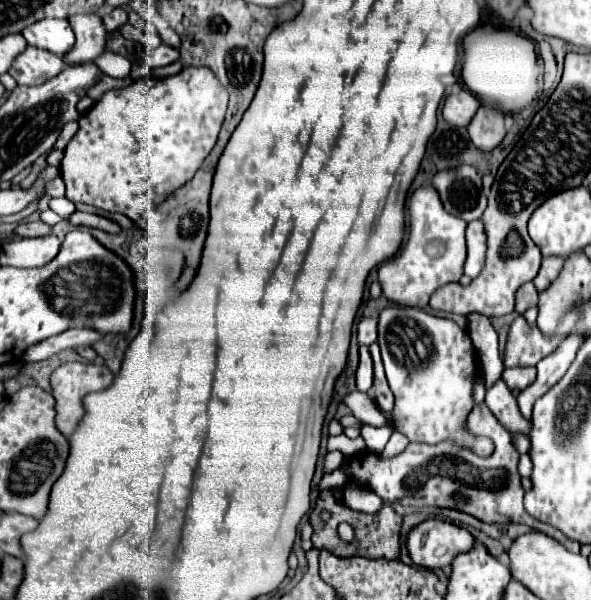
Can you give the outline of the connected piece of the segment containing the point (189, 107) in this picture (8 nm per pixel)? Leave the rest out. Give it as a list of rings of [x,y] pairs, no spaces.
[[[185,67],[171,77],[145,77],[123,89],[107,91],[91,111],[79,117],[79,131],[63,151],[59,171],[65,181],[65,197],[73,203],[87,203],[109,213],[123,213],[137,223],[141,213],[157,207],[167,195],[193,179],[217,141],[227,103],[227,89],[207,67]]]

